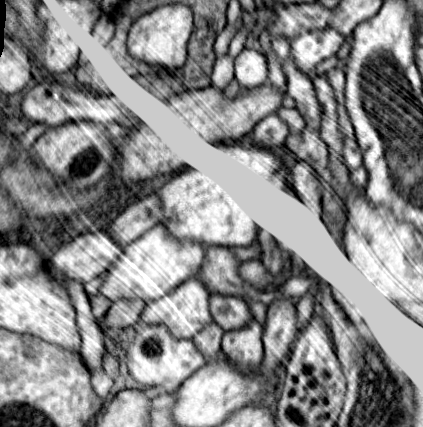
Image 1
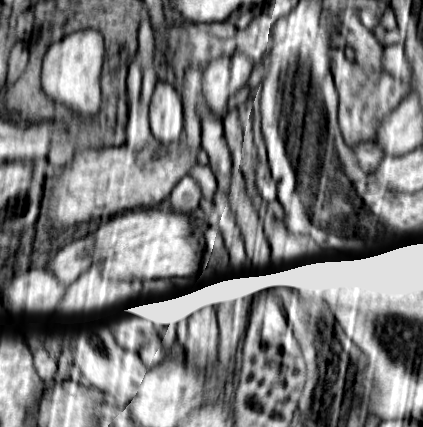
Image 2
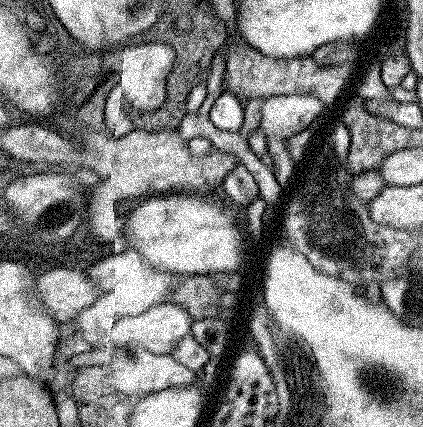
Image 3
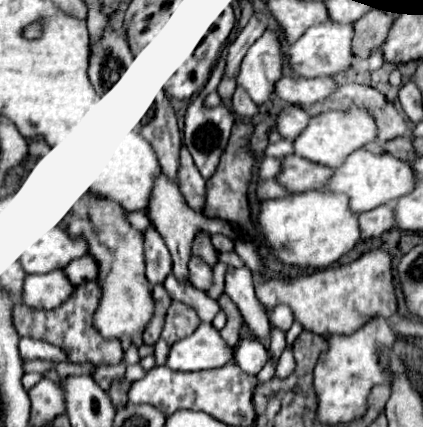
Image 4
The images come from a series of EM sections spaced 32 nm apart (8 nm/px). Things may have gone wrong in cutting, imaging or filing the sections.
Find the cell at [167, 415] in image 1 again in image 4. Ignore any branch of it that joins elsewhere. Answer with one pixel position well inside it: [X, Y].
[368, 33]

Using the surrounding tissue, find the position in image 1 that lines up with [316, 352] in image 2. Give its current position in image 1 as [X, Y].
[358, 373]

